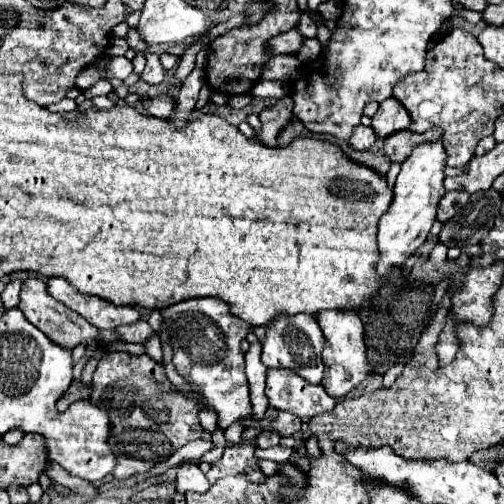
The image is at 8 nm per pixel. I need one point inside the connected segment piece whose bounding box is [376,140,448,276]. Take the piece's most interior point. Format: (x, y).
(420, 185)

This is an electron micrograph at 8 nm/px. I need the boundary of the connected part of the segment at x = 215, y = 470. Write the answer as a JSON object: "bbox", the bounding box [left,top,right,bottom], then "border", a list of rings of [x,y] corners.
{"bbox":[206,442,264,484],"border":[[[250,442],[226,446],[224,456],[212,464],[212,468],[206,476],[214,484],[218,478],[224,478],[230,474],[240,474],[240,472],[246,472],[252,482],[258,482],[264,478],[264,474],[258,468],[258,458],[254,456],[254,446]]]}

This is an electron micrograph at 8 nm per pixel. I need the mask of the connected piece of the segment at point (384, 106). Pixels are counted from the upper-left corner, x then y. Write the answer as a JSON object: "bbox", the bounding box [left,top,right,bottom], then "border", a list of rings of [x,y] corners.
{"bbox":[372,98,410,138],"border":[[[388,98],[386,102],[380,104],[378,112],[372,116],[372,126],[380,138],[386,138],[396,130],[408,130],[410,114],[398,100]]]}

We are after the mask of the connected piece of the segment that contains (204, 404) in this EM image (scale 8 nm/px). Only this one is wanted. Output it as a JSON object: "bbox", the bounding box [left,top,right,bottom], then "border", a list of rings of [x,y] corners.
{"bbox":[156,298,302,436],"border":[[[190,298],[178,304],[172,304],[162,312],[162,330],[160,340],[172,342],[174,350],[174,366],[176,372],[188,384],[188,390],[172,384],[166,388],[162,382],[156,386],[166,394],[180,394],[184,400],[196,404],[198,408],[212,408],[218,418],[218,428],[226,430],[234,422],[242,422],[244,428],[262,428],[270,432],[278,432],[282,436],[292,436],[300,432],[302,420],[294,418],[290,412],[282,412],[276,408],[268,408],[264,418],[256,420],[252,416],[252,402],[248,394],[248,382],[244,374],[244,360],[240,356],[240,340],[250,332],[250,326],[240,318],[230,314],[226,302],[218,298]]]}

